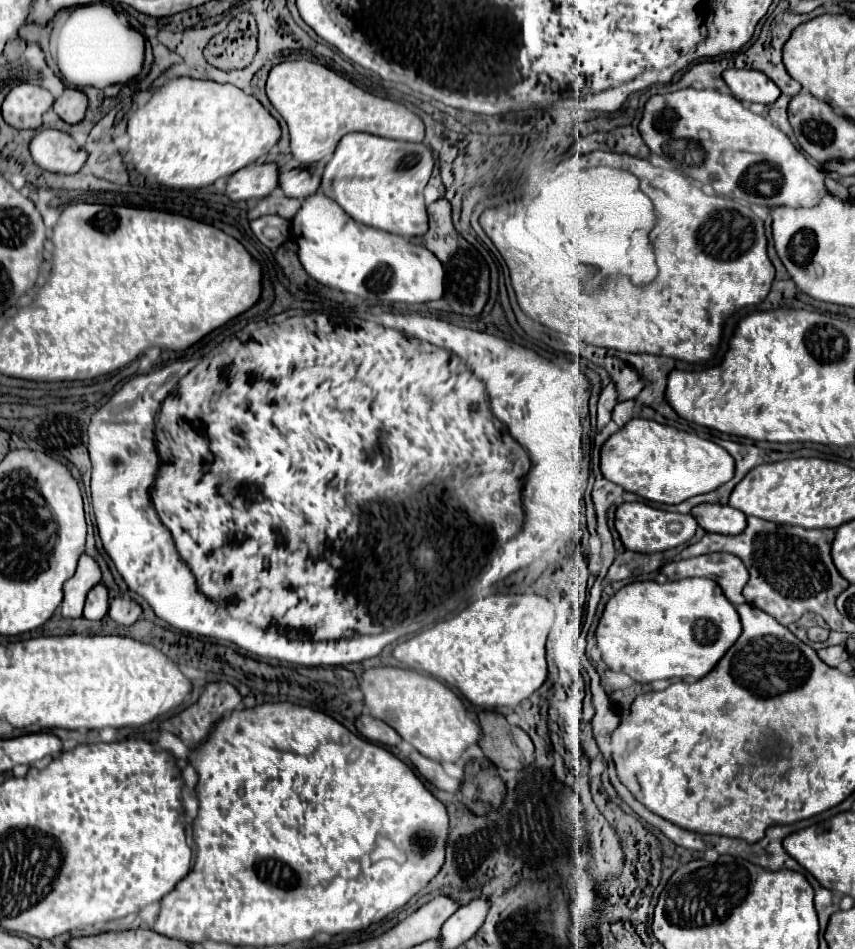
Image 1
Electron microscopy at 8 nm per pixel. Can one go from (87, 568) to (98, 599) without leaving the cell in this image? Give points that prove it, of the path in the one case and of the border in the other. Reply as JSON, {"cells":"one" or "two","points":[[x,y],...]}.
{"cells":"two","points":[[83,616],[83,608],[85,607],[86,597],[89,595],[90,589],[92,589],[92,587],[95,587],[100,582]]}

